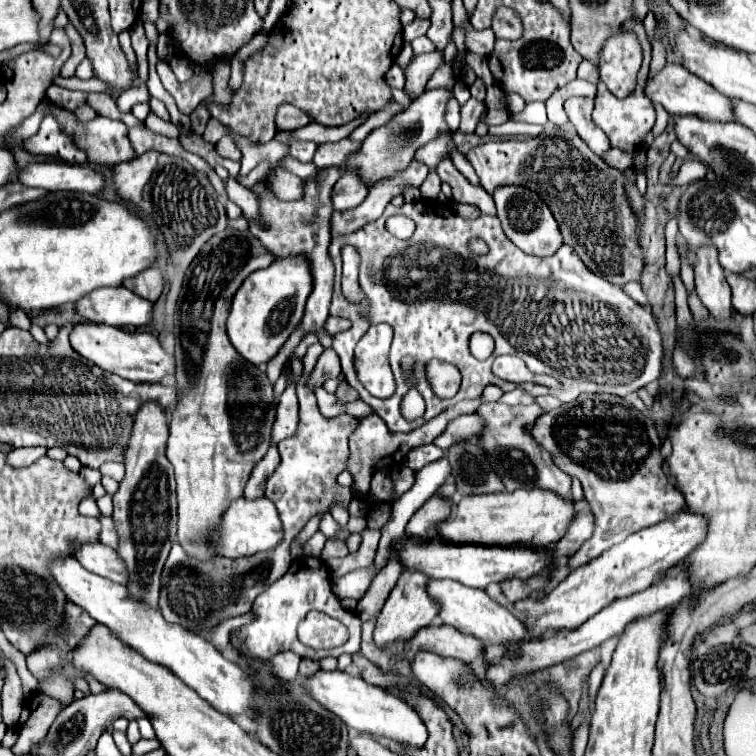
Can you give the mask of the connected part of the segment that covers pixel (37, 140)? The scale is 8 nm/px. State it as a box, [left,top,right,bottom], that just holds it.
[25,114,87,164]

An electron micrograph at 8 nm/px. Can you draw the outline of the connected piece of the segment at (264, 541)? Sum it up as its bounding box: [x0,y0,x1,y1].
[217,498,281,558]

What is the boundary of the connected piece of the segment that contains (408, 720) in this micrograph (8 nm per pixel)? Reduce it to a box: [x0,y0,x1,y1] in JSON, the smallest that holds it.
[303,670,429,748]

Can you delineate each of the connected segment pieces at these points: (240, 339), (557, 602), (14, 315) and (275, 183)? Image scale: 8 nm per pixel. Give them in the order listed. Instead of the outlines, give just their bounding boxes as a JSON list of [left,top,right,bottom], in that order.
[[227,256,313,366],[515,510,707,638],[9,310,31,330],[269,166,303,200]]

